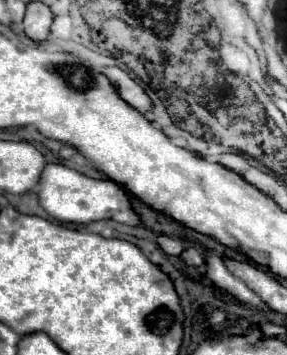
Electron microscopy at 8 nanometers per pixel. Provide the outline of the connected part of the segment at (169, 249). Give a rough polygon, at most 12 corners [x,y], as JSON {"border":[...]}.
{"border":[[159,236],[159,246],[165,254],[181,256],[187,244]]}

